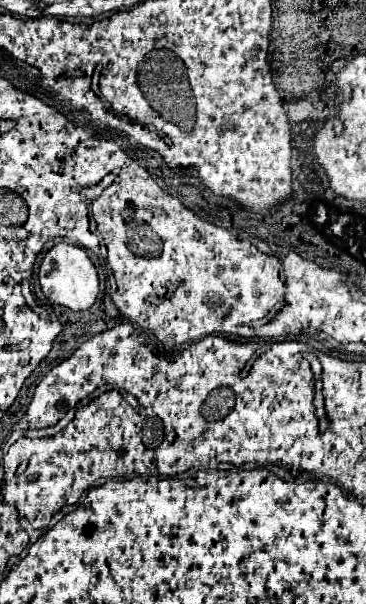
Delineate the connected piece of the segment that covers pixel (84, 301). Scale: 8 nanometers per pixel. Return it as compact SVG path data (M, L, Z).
M59 243L45 253L39 267L39 283L47 299L51 299L57 305L69 307L73 311L89 309L95 303L99 293L99 279L91 259L81 247L69 245L69 243Z

